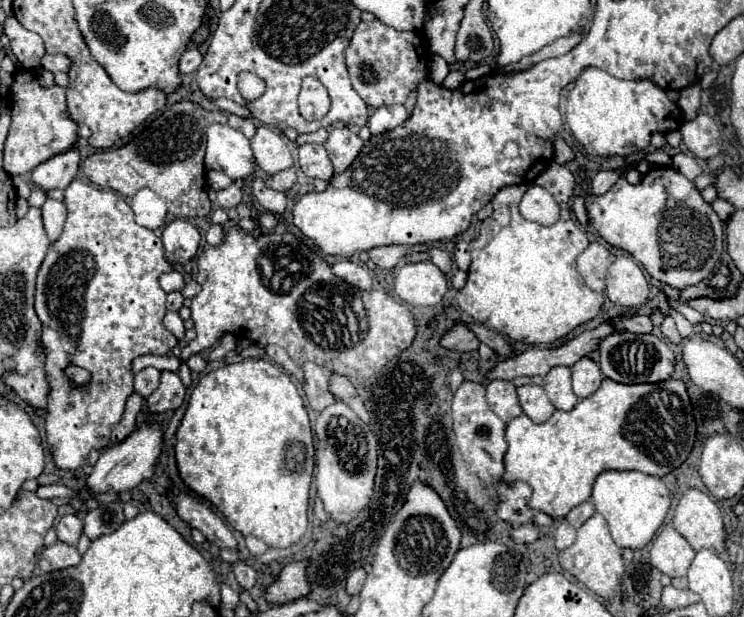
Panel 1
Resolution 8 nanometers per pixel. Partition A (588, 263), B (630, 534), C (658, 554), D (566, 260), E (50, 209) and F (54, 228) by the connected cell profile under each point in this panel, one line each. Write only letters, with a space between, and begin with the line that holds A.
A
B
C
D
E F

